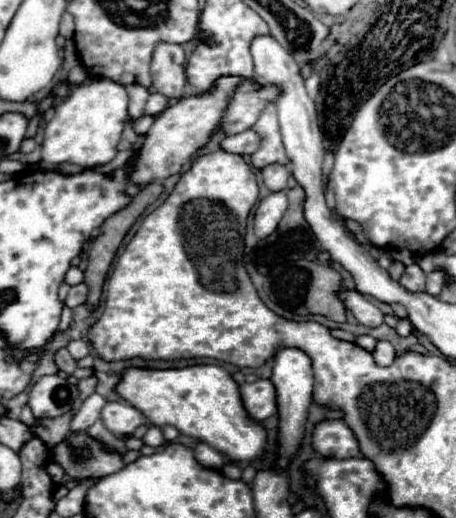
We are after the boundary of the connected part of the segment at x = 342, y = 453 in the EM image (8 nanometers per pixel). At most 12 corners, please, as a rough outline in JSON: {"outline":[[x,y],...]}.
{"outline":[[343,418],[319,422],[311,444],[325,458],[361,456]]}

